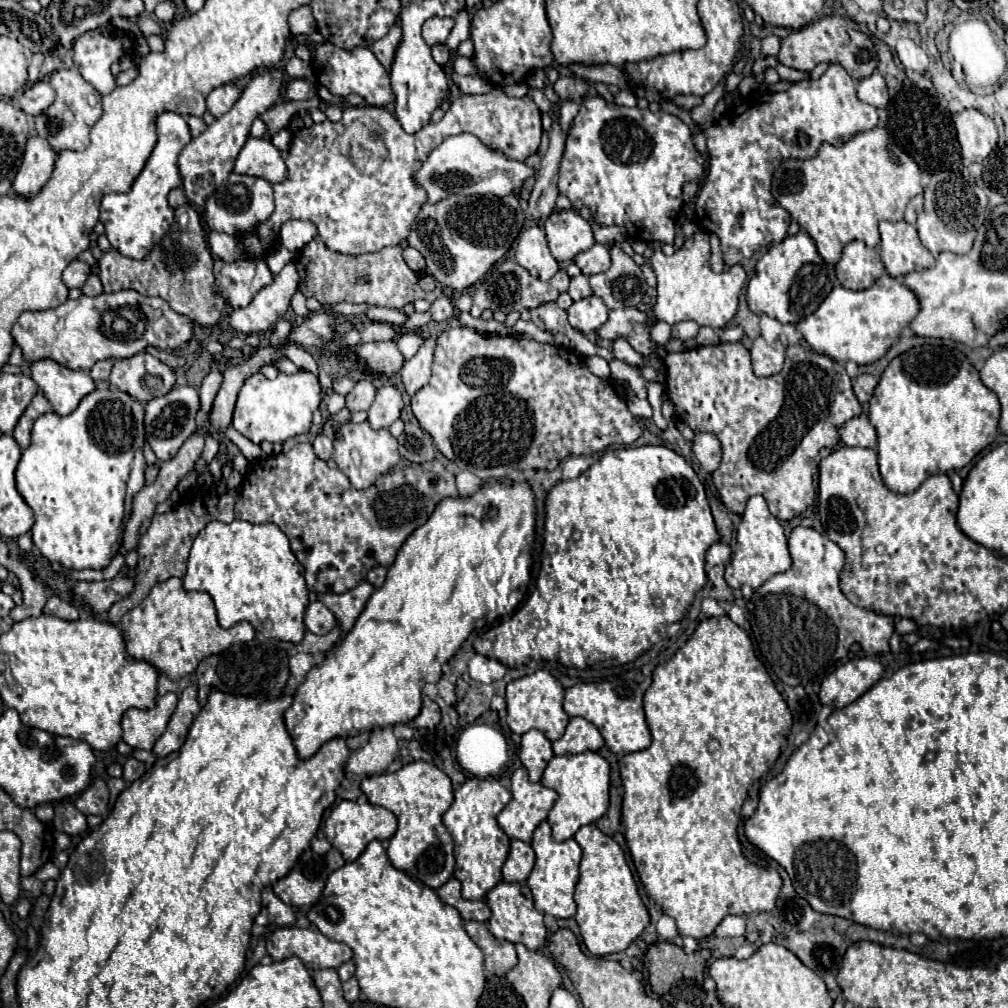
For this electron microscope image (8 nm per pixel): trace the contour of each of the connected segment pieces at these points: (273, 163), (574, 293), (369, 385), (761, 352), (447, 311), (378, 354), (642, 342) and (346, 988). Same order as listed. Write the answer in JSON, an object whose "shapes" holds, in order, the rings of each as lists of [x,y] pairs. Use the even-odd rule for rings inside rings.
{"shapes":[[[[250,137],[242,147],[234,171],[252,177],[264,177],[270,183],[286,179],[286,165],[280,157],[280,151],[268,139],[256,137]]],[[[578,275],[578,277],[570,279],[570,289],[568,289],[568,293],[570,293],[570,297],[572,297],[574,301],[580,301],[580,299],[592,295],[592,289],[590,289],[590,285],[588,285],[588,277]]],[[[368,379],[358,381],[356,387],[354,387],[354,391],[348,393],[346,407],[350,411],[368,411],[368,407],[374,401],[374,395],[376,395],[376,385],[372,381],[368,381]]],[[[764,337],[754,339],[754,345],[750,349],[752,353],[752,369],[756,377],[768,377],[782,371],[784,365],[784,345],[780,341],[766,343]]],[[[440,297],[440,299],[436,299],[436,301],[432,303],[430,313],[432,313],[432,319],[434,319],[434,321],[442,323],[442,321],[448,321],[448,319],[454,315],[454,307],[452,307],[452,303],[450,303],[446,297]]],[[[374,341],[374,343],[364,343],[354,347],[354,353],[370,371],[382,373],[382,375],[394,375],[402,369],[404,357],[398,351],[396,345],[388,341]]],[[[624,307],[624,309],[616,309],[608,313],[608,321],[604,323],[604,327],[600,327],[598,335],[602,339],[624,337],[636,351],[648,355],[650,351],[658,347],[650,339],[650,331],[656,321],[658,319],[652,317],[650,313],[644,313],[636,307]]],[[[350,977],[348,981],[344,981],[344,983],[342,983],[342,991],[344,991],[344,999],[346,999],[348,1003],[356,1001],[358,995],[360,995],[360,985],[358,985],[356,977]]]]}

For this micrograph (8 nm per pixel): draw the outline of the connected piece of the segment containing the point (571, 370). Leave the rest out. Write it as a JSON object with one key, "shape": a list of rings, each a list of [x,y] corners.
{"shape":[[[452,327],[438,335],[432,377],[414,393],[412,411],[446,459],[484,481],[504,479],[524,469],[556,469],[568,455],[594,455],[610,445],[630,445],[642,435],[618,385],[592,375],[584,357],[550,343],[480,335],[466,327]]]}

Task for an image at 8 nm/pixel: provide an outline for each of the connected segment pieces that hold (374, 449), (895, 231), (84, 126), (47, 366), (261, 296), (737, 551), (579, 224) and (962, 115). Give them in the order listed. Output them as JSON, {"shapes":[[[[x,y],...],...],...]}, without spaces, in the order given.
{"shapes":[[[[348,421],[336,433],[332,459],[336,461],[338,469],[350,479],[350,483],[356,489],[366,489],[372,483],[376,483],[376,479],[380,475],[384,475],[388,469],[392,469],[392,465],[396,465],[400,461],[398,441],[390,435],[388,429],[372,429],[368,421],[362,421],[362,423]]],[[[906,221],[880,223],[880,253],[888,275],[900,279],[910,271],[924,271],[932,267],[932,253],[920,243],[916,227]]],[[[76,69],[54,71],[50,75],[50,85],[56,91],[56,99],[52,101],[52,105],[46,111],[42,111],[36,117],[36,123],[34,123],[36,135],[40,135],[42,139],[48,139],[50,147],[56,153],[60,153],[64,149],[84,151],[84,147],[88,147],[88,143],[90,143],[90,139],[88,139],[90,129],[102,115],[102,95],[88,81],[84,81]]],[[[52,359],[32,361],[30,373],[58,415],[72,413],[80,399],[96,389],[92,377],[86,371],[68,369]]],[[[286,263],[274,281],[256,293],[252,303],[242,309],[234,309],[230,325],[238,333],[262,333],[276,325],[290,307],[292,295],[298,291],[298,271],[294,263]]],[[[762,495],[750,497],[742,513],[742,521],[736,529],[736,547],[732,553],[732,561],[726,567],[726,583],[734,589],[742,585],[750,585],[752,589],[758,589],[772,575],[788,571],[790,565],[792,565],[792,559],[788,553],[786,535],[780,521],[768,511],[768,505]]],[[[576,209],[552,211],[546,219],[546,235],[550,251],[560,265],[570,263],[574,255],[594,245],[592,227]]],[[[964,109],[954,115],[954,127],[958,133],[958,143],[962,157],[972,163],[982,163],[996,147],[998,133],[990,117],[982,115],[978,109]]]]}

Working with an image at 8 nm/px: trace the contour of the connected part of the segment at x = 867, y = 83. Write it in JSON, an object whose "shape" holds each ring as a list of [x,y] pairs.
{"shape":[[[874,71],[872,75],[858,81],[858,99],[872,107],[878,107],[878,109],[888,105],[888,101],[890,101],[888,89],[884,83],[884,77],[878,71]]]}

